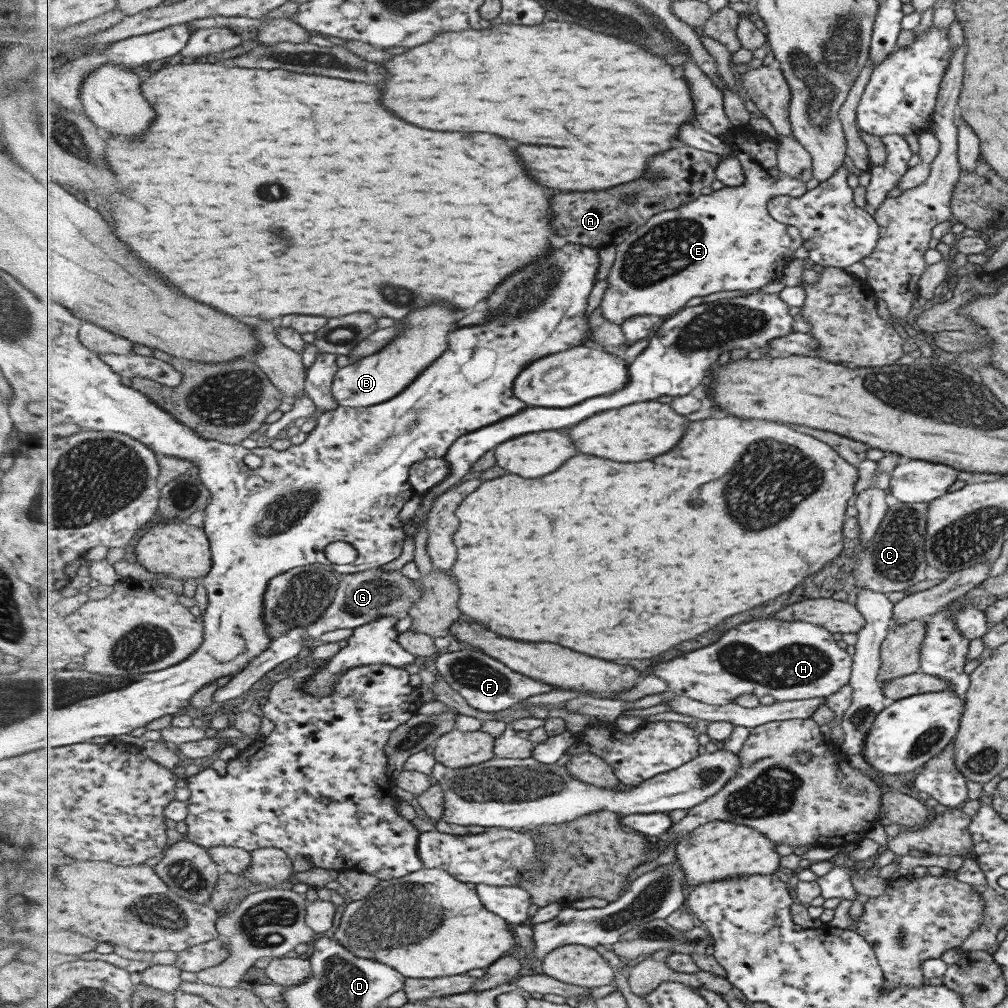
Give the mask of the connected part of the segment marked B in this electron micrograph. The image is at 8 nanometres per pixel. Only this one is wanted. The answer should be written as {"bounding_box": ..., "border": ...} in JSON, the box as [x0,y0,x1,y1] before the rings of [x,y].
{"bounding_box":[333,304,469,407],"border":[[[429,304],[411,312],[403,322],[405,330],[385,347],[370,356],[360,358],[351,365],[341,367],[335,375],[333,397],[339,407],[372,407],[396,399],[401,392],[417,380],[423,371],[446,353],[452,332],[458,330],[457,323],[469,314],[469,310],[457,310],[453,304]]]}

